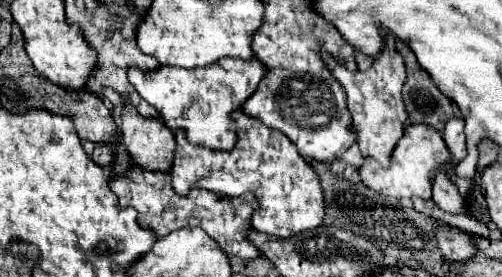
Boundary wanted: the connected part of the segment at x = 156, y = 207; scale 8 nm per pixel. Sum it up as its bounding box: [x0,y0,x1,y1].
[110,165,260,259]

